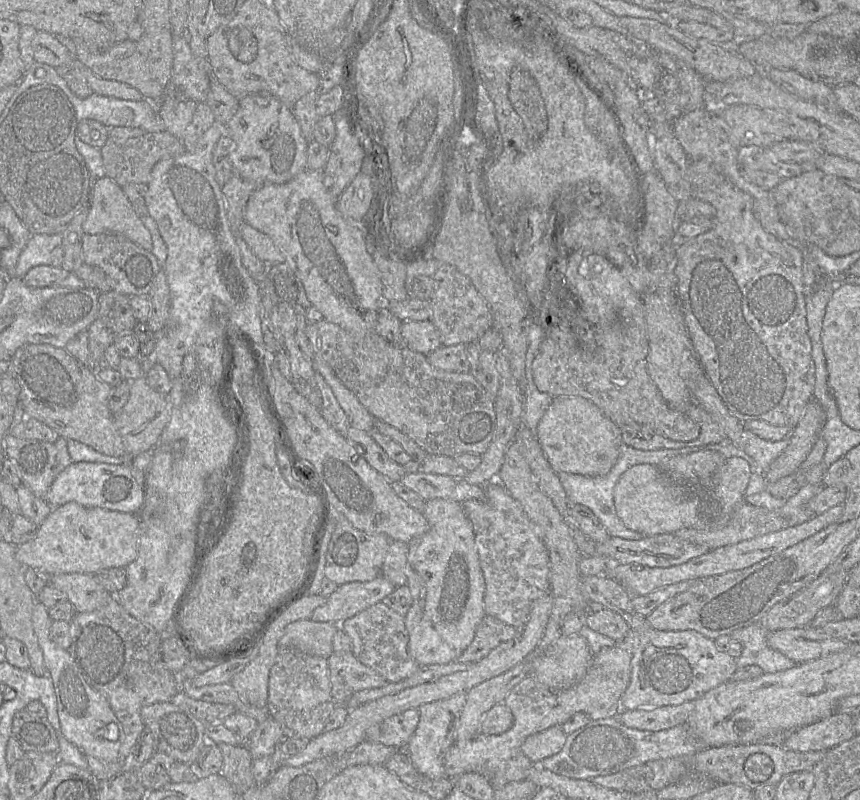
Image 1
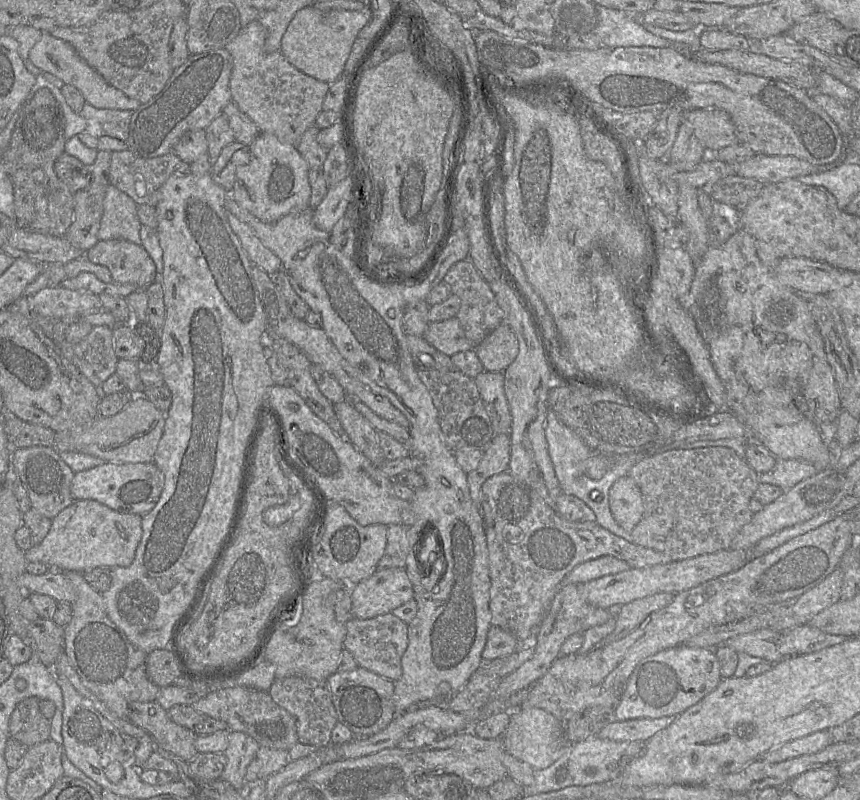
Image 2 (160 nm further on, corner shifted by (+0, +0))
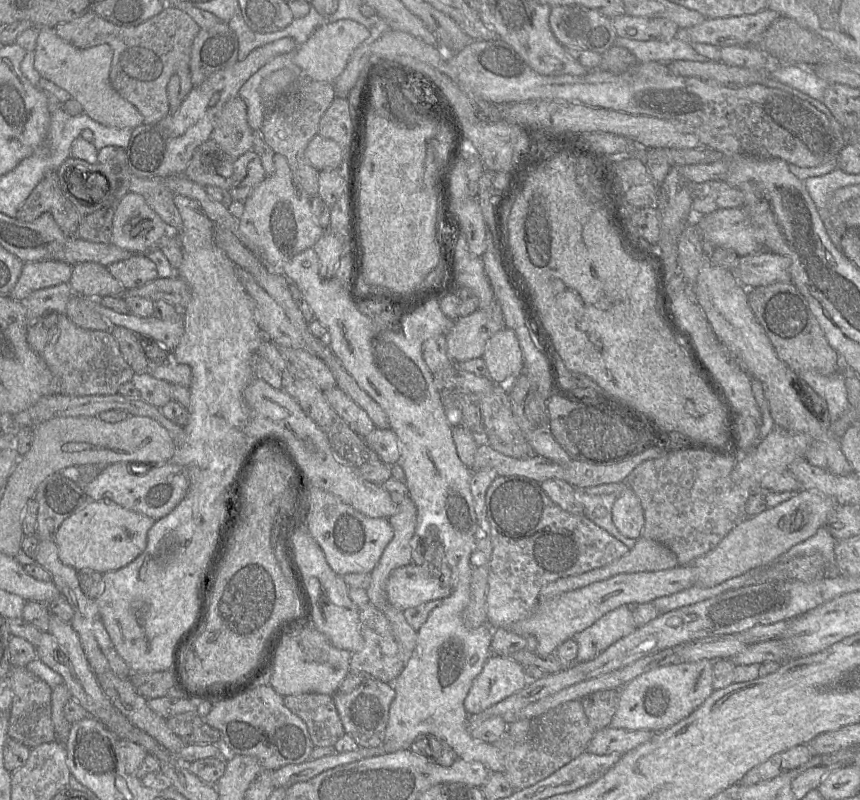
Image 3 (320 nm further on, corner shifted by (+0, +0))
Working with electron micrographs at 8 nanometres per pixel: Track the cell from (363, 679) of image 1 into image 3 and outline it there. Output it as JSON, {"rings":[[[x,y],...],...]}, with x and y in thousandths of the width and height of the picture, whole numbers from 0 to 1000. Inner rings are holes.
{"rings":[[[434,846],[426,848],[409,865],[391,865],[387,874],[393,888],[400,914],[406,918],[417,934],[441,934],[444,931],[452,899],[452,886],[459,873],[456,854],[449,854]]]}

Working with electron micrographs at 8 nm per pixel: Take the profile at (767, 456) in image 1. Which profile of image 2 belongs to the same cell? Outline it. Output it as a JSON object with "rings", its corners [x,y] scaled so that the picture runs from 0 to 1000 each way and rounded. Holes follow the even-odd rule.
{"rings":[[[902,574],[900,585],[893,590],[881,593],[881,600],[885,605],[901,606],[914,615],[950,591],[950,586],[938,576]]]}

